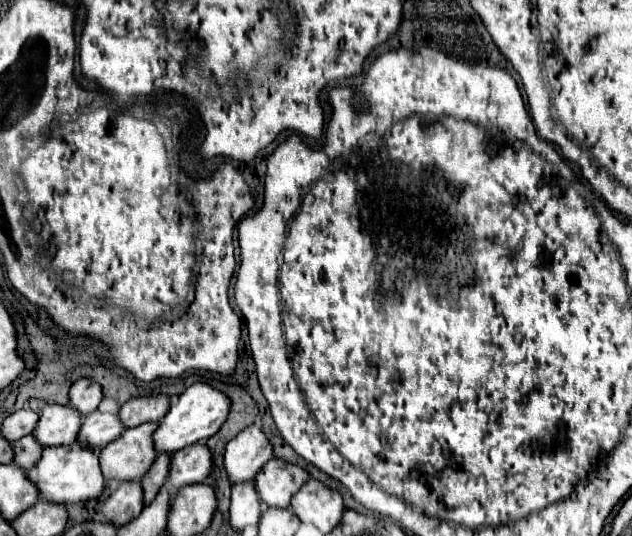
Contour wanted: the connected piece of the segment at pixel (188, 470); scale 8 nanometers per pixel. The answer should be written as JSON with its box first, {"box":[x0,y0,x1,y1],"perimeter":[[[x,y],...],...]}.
{"box":[169,443,213,489],"perimeter":[[[205,443],[189,445],[189,447],[173,453],[169,483],[175,489],[181,489],[181,487],[193,485],[193,483],[201,483],[211,473],[211,465],[213,465],[211,449]]]}

